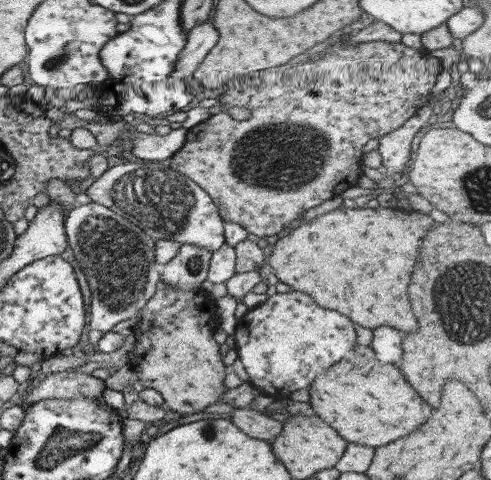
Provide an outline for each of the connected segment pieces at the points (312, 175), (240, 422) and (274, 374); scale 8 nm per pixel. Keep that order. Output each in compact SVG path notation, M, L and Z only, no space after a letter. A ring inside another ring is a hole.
M338 39L325 48L321 58L315 58L313 61L288 68L285 74L277 74L277 72L262 73L224 87L223 92L216 99L221 111L188 128L183 146L173 156L170 156L167 160L168 165L195 182L197 186L201 187L201 190L204 190L209 195L209 198L215 203L222 222L235 222L249 234L255 234L258 237L275 236L281 230L287 230L305 210L309 210L309 208L333 198L335 194L347 190L349 186L355 185L356 180L362 175L361 148L363 148L363 145L371 138L378 138L393 132L407 119L411 118L417 112L417 109L425 105L428 102L431 88L435 84L435 76L439 74L440 70L439 59L429 55L427 51L407 47L401 42L375 41L351 46L349 42L340 42ZM232 106L247 108L249 117L241 121L234 120L227 113L227 110Z
M248 407L233 408L229 421L239 426L247 436L269 441L275 439L282 430L279 421L271 419L267 414Z
M289 291L286 294L273 294L262 304L248 309L237 322L234 334L237 359L248 374L248 383L256 387L262 394L271 398L285 399L289 393L309 386L321 370L327 371L333 364L347 356L347 352L355 344L353 324L337 314L335 310L323 310L315 306L307 294Z

